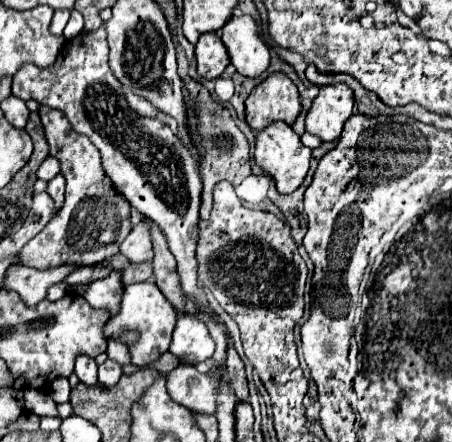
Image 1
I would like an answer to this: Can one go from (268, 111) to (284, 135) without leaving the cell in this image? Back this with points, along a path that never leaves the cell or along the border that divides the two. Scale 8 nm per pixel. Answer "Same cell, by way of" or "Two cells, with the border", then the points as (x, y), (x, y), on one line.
Two cells, with the border (256, 133), (261, 132), (273, 123), (281, 122), (291, 126)

